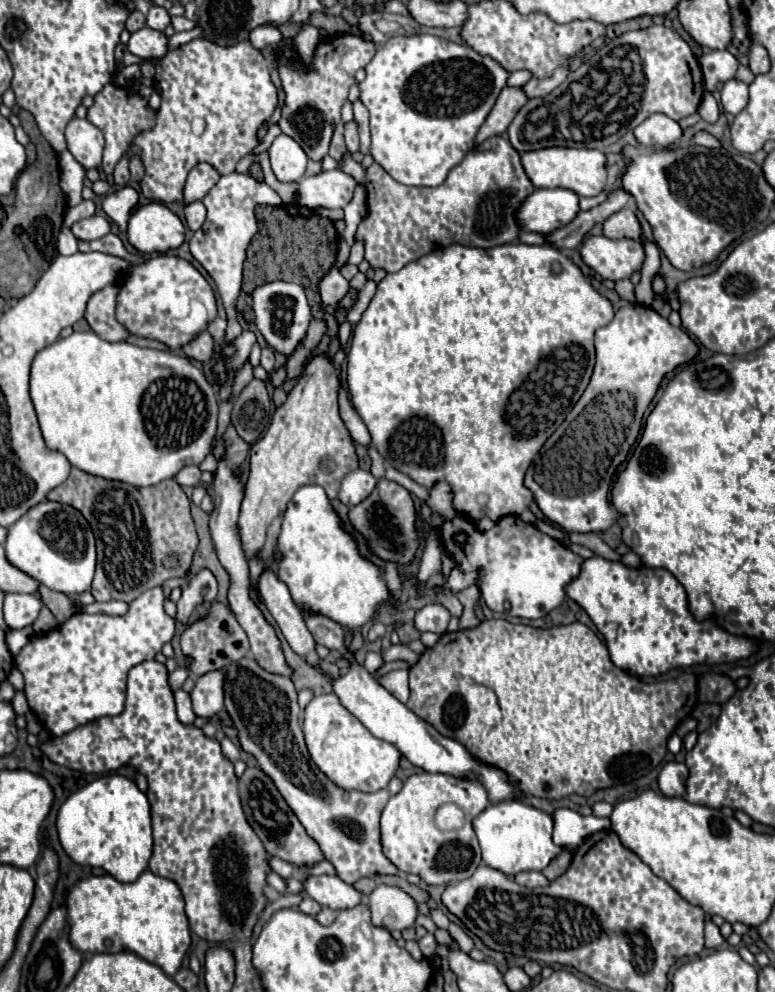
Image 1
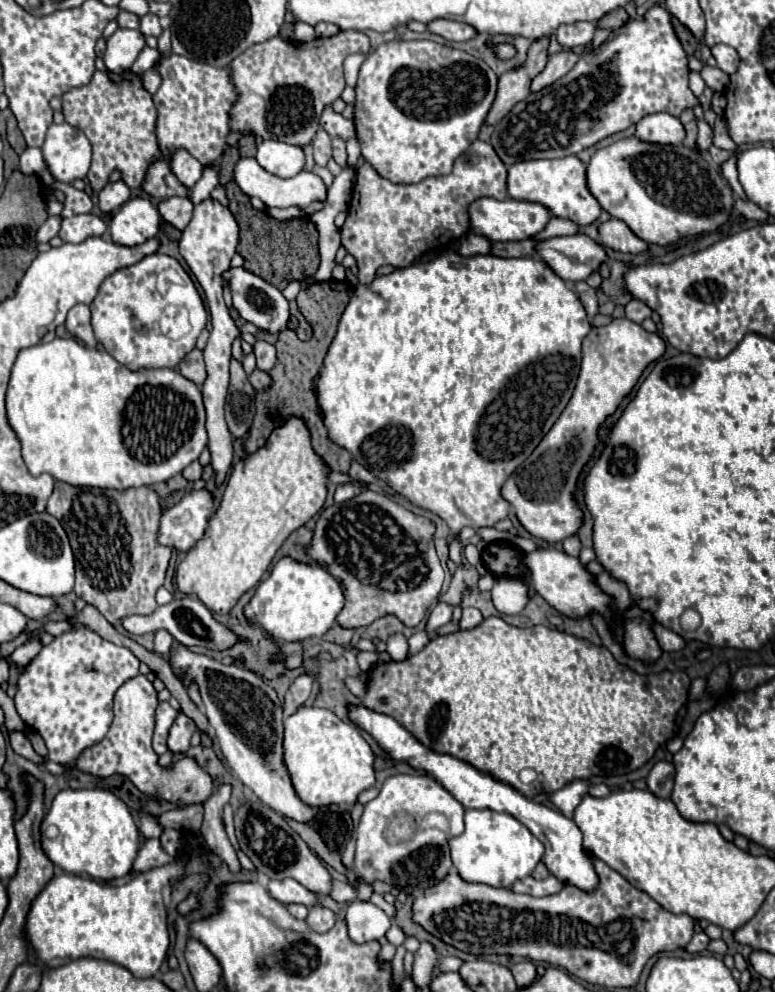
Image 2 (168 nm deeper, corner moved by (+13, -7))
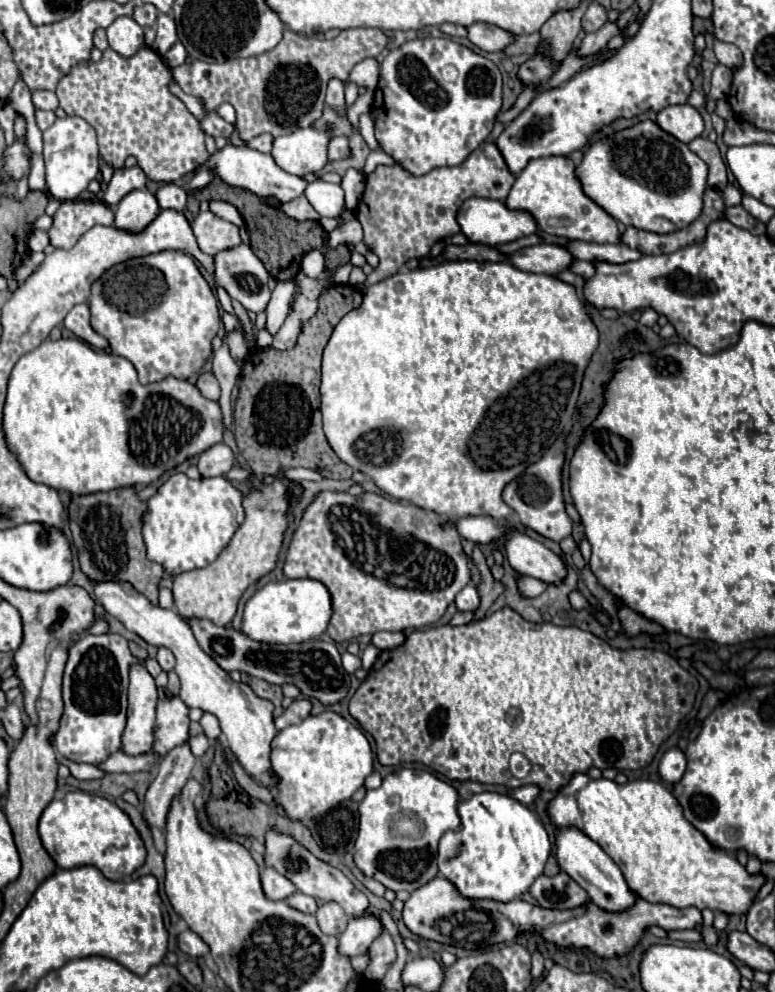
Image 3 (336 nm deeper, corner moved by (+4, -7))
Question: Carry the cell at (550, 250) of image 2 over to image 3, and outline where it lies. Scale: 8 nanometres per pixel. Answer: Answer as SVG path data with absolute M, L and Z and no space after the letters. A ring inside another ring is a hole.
M534 245L534 247L524 247L512 255L508 255L508 261L520 269L520 271L530 271L530 273L546 273L546 275L556 275L564 269L570 267L574 257L570 251L566 251L560 245Z

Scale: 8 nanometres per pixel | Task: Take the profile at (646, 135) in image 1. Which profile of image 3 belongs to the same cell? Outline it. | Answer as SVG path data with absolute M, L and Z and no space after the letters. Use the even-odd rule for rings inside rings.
M684 103L684 105L672 105L666 107L658 113L656 123L670 135L674 135L676 139L680 139L682 143L690 143L692 139L700 137L704 131L704 121L702 115L698 113L698 109L694 109L692 105Z

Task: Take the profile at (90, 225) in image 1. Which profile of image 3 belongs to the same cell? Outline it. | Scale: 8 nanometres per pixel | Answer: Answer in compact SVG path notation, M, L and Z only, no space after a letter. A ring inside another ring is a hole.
M62 201L52 217L52 227L48 229L50 245L56 249L70 249L90 227L112 225L114 213L102 201Z

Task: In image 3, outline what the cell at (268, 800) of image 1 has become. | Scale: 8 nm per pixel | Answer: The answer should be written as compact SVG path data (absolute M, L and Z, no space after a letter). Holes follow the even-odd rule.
M270 829L266 833L264 859L266 859L266 865L272 865L278 873L288 877L298 887L298 891L312 895L314 899L320 899L320 901L336 901L346 911L348 917L364 917L368 913L368 907L370 907L368 897L362 891L358 891L354 883L340 869L316 859L308 849L296 843L290 835L282 835Z

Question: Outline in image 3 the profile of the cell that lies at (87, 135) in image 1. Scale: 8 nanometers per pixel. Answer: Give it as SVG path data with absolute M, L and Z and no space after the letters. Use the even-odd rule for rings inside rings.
M82 117L56 119L44 133L44 161L46 161L46 189L60 201L78 199L88 183L100 171L96 131Z

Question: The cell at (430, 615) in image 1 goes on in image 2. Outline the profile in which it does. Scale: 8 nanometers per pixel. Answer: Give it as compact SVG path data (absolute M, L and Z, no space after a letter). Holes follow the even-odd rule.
M437 603L429 615L427 615L427 621L425 621L425 631L427 631L427 637L435 637L437 635L437 629L445 623L451 621L451 607L447 603Z

